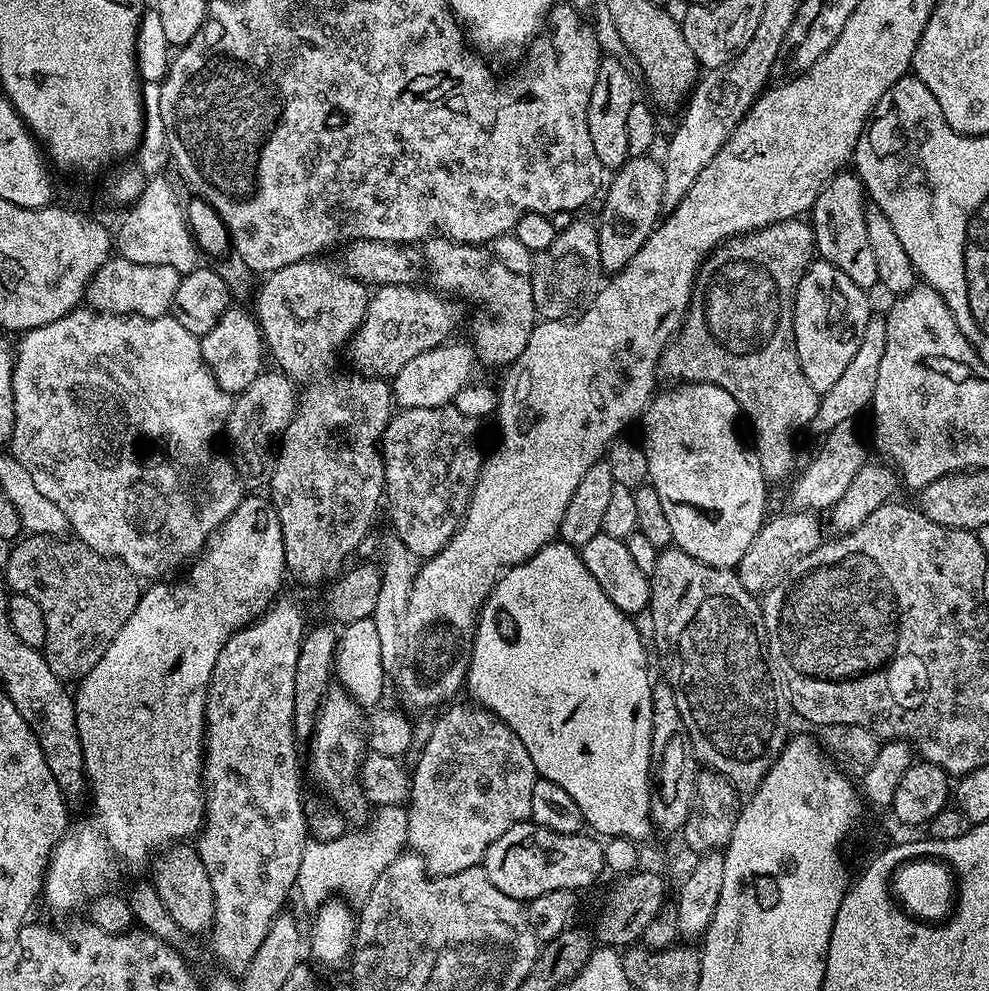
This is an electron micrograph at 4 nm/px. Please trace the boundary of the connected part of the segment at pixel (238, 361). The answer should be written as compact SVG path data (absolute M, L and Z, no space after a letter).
M229 306L214 322L214 330L210 330L205 336L199 337L202 358L206 366L214 374L218 386L222 390L233 394L242 393L251 383L255 382L265 367L266 349L260 334L260 325L256 323L256 317L251 311L243 312L237 306Z

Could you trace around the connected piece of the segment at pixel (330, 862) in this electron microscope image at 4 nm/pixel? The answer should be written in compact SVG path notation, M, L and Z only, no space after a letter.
M403 805L382 807L374 814L362 832L348 832L333 841L311 839L304 845L295 887L298 896L313 904L325 903L333 896L345 896L352 904L363 903L379 875L408 843L408 811Z

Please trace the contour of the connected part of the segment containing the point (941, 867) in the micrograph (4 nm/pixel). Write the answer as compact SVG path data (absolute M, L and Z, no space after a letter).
M920 846L916 848L916 852L914 857L904 857L904 860L898 862L898 866L894 866L886 890L894 898L897 909L912 919L926 924L943 922L948 919L950 910L954 910L956 902L961 898L957 875L952 872L946 861L946 854L939 847Z

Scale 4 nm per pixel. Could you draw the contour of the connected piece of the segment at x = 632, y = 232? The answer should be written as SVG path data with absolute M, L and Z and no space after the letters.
M651 155L633 156L615 169L616 176L607 185L604 196L604 209L600 212L596 230L596 245L600 267L605 273L621 272L626 265L642 250L642 246L650 238L650 234L662 220L660 199L663 192L664 165L659 159L652 160Z

